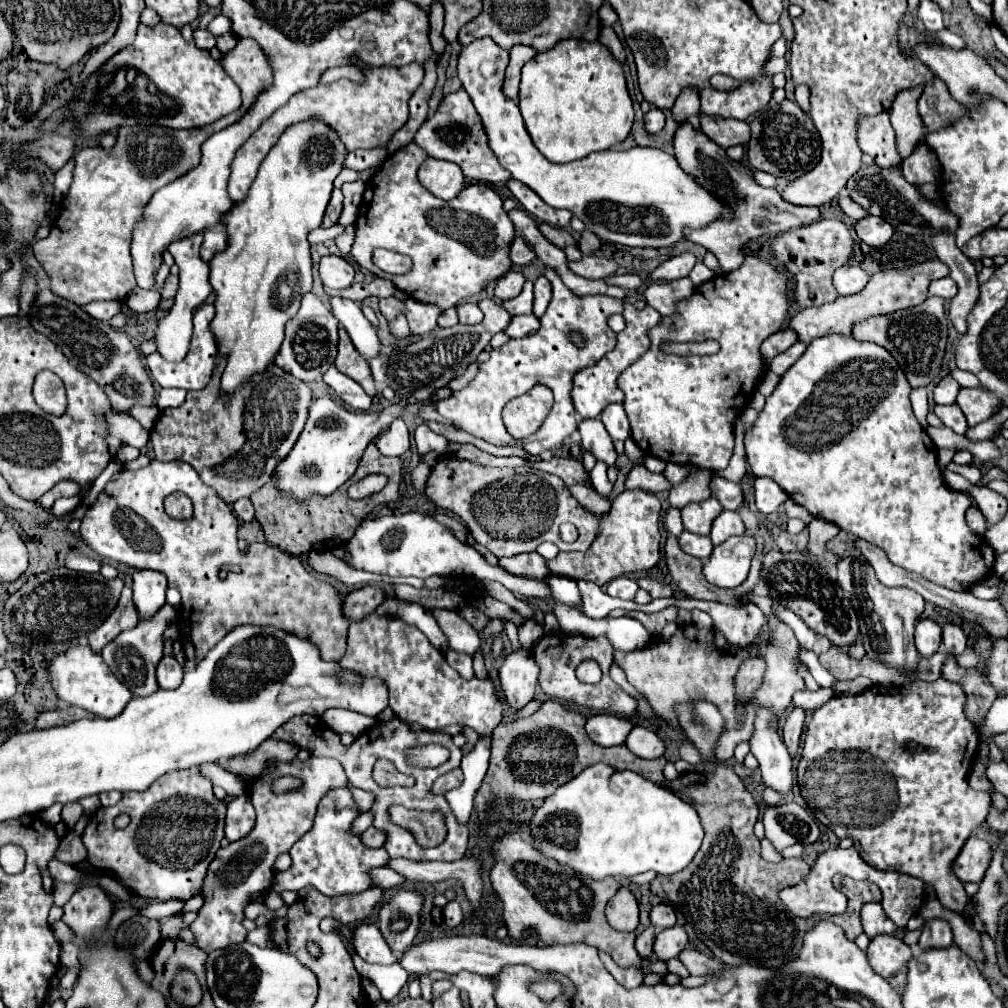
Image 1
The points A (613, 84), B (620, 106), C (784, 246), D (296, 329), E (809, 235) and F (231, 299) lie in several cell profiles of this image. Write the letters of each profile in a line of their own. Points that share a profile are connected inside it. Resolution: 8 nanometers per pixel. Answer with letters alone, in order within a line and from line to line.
A B
C E
D
F

